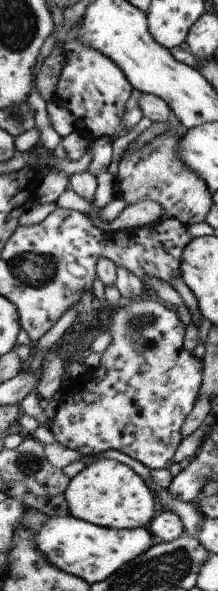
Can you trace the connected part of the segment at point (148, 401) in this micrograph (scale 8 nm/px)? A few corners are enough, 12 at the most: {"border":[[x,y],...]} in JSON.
{"border":[[161,298],[122,300],[50,430],[168,468],[202,359]]}

